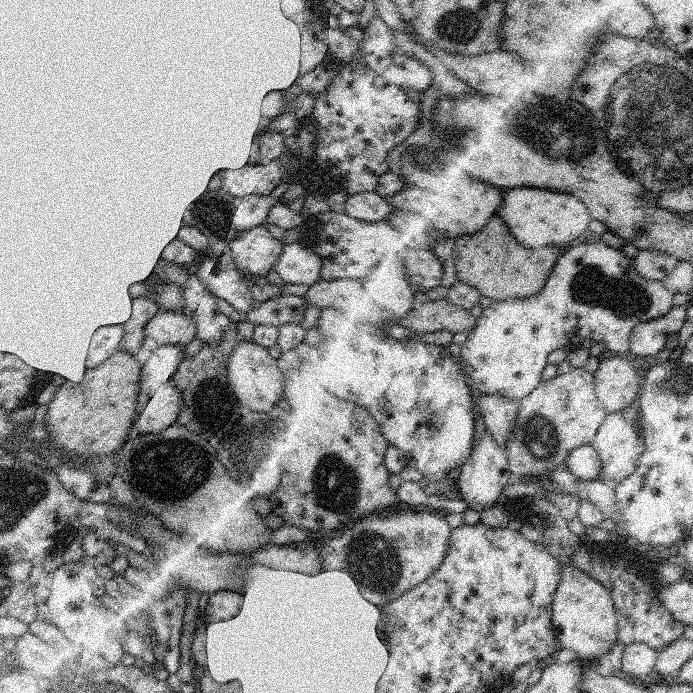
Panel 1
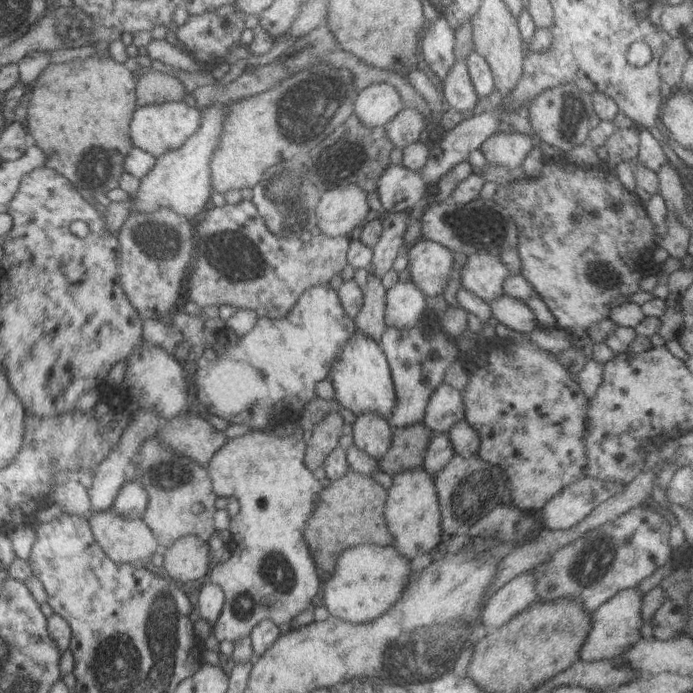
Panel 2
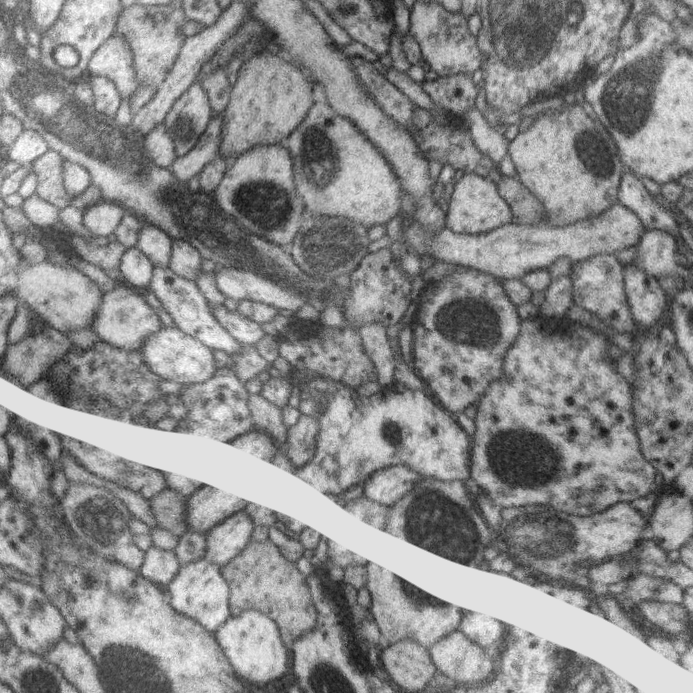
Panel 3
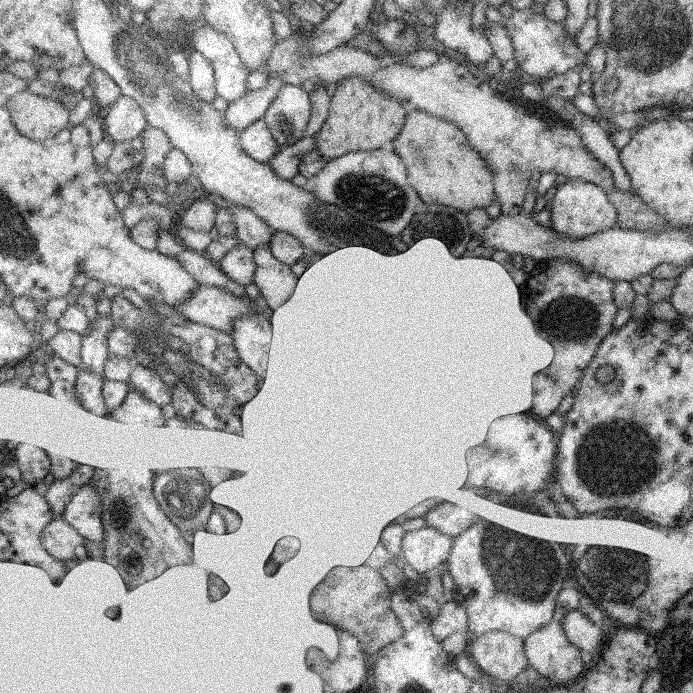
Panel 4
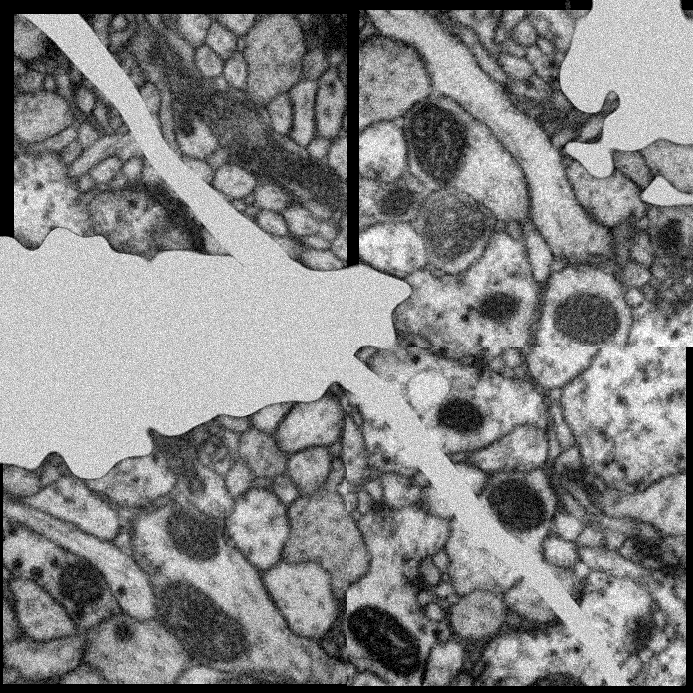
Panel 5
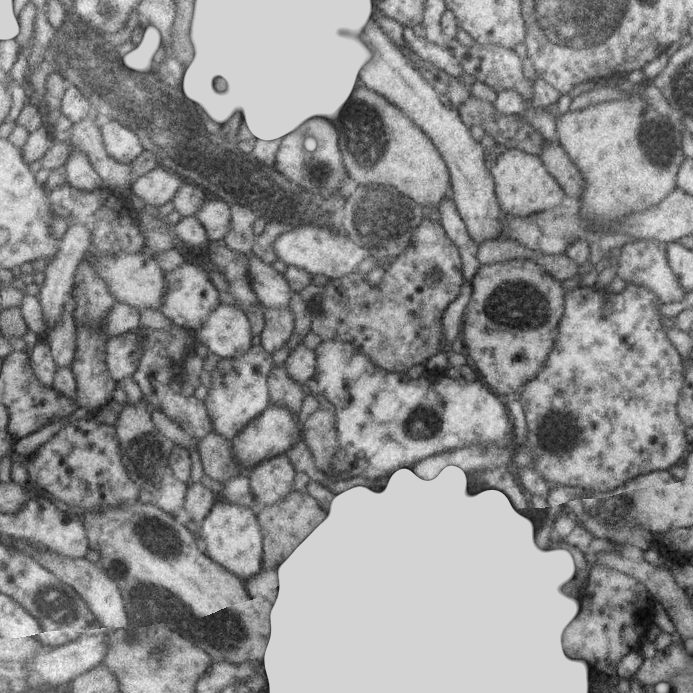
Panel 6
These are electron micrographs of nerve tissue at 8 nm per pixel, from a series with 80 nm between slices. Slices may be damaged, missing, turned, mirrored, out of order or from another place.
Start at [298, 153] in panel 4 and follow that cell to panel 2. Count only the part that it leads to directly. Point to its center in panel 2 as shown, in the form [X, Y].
[437, 46]

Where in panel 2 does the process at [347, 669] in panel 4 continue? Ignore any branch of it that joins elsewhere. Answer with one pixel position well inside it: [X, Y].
[364, 580]

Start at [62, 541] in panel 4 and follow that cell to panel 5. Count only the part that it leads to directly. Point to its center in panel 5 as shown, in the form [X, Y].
[16, 479]

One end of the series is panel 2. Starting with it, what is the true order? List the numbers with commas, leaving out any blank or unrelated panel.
2, 1, 5, 6, 3, 4

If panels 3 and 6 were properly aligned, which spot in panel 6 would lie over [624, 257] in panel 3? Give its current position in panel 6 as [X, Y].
[670, 243]

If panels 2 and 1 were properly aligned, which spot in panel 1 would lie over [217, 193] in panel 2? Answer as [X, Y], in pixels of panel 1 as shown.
[284, 538]

